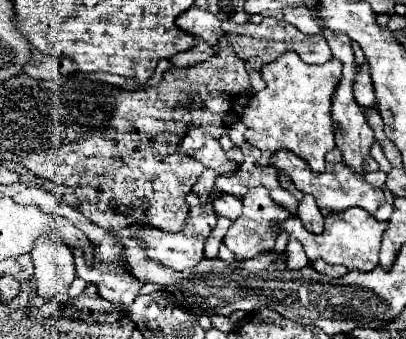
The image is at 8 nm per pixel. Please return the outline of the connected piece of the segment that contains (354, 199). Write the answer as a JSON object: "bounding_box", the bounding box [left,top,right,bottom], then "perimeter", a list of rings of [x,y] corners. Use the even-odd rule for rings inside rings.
{"bounding_box":[272,150,384,214],"perimeter":[[[280,150],[274,158],[272,158],[272,164],[286,172],[292,182],[296,184],[298,190],[302,190],[304,194],[312,194],[316,198],[316,204],[320,208],[326,208],[326,210],[334,210],[334,212],[344,212],[348,208],[364,208],[368,210],[370,214],[374,214],[382,204],[384,204],[384,192],[382,188],[374,188],[366,182],[364,174],[358,174],[354,172],[350,166],[346,164],[326,164],[326,170],[324,172],[312,172],[310,166],[304,162],[304,158],[292,154],[290,150]]]}

